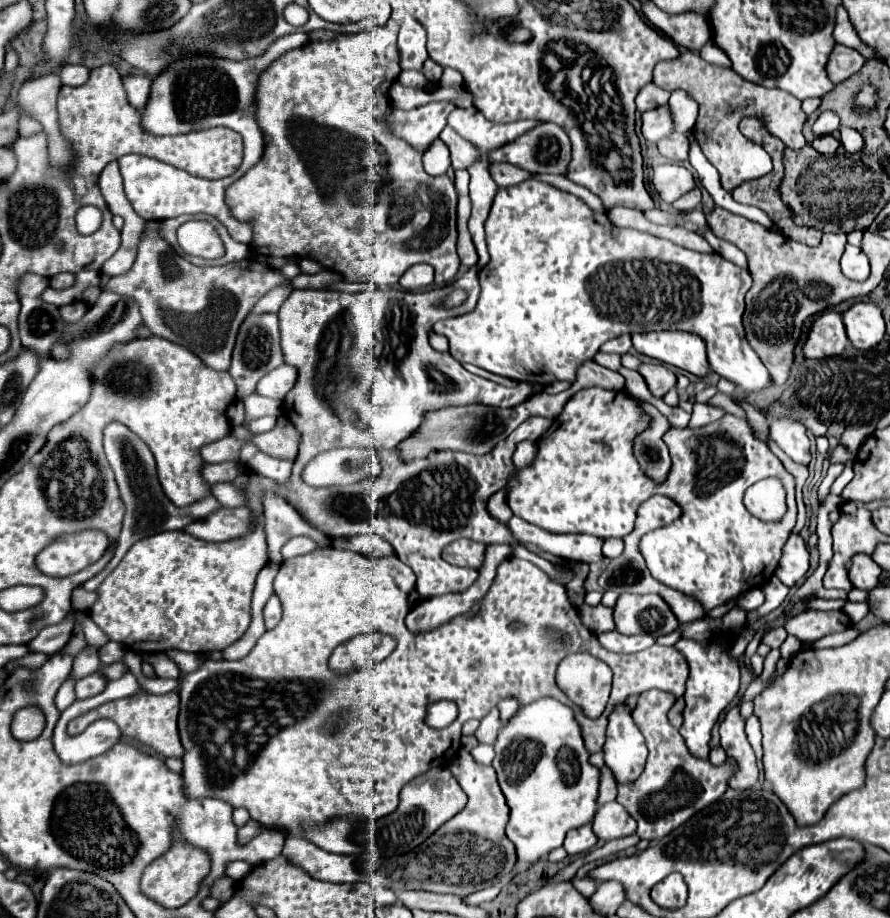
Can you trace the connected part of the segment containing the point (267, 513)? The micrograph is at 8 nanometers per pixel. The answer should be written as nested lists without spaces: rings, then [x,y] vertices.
[[[270,494],[264,500],[264,520],[266,520],[266,538],[268,538],[268,548],[270,548],[270,562],[282,562],[280,548],[284,542],[292,536],[310,536],[318,548],[328,548],[330,540],[322,536],[316,528],[308,526],[300,514],[286,502],[282,502],[278,496]]]

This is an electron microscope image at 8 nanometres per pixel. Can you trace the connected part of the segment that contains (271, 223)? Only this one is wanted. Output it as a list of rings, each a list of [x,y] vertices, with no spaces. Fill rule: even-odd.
[[[382,26],[372,28],[372,30],[366,30],[366,32],[360,32],[360,34],[342,34],[342,36],[334,38],[334,40],[328,40],[328,42],[308,42],[308,44],[304,44],[302,48],[294,48],[294,50],[286,52],[284,56],[280,56],[278,60],[274,60],[274,62],[260,74],[260,78],[258,78],[258,88],[256,88],[256,120],[258,120],[258,126],[262,128],[262,134],[264,134],[264,138],[266,138],[264,156],[260,158],[260,162],[258,162],[256,166],[252,166],[240,180],[236,180],[234,184],[230,184],[228,190],[226,190],[226,204],[232,206],[232,216],[234,216],[236,220],[240,220],[240,222],[250,222],[250,224],[252,224],[254,238],[252,238],[252,242],[250,242],[250,248],[252,248],[256,254],[281,257],[287,259],[287,262],[298,264],[298,260],[301,260],[302,258],[314,258],[314,260],[320,260],[320,248],[322,248],[322,266],[324,266],[326,270],[340,272],[340,274],[344,276],[344,280],[348,280],[348,282],[372,282],[372,284],[376,284],[376,286],[396,286],[398,280],[400,280],[400,276],[402,276],[402,272],[404,272],[406,268],[410,268],[412,264],[418,264],[418,262],[430,264],[430,266],[434,268],[434,284],[436,284],[438,288],[448,286],[448,284],[452,284],[452,282],[456,280],[456,274],[458,274],[458,268],[460,268],[460,260],[458,260],[458,254],[456,254],[456,200],[458,200],[458,196],[456,196],[454,182],[452,182],[448,176],[436,176],[436,178],[432,178],[430,174],[426,174],[424,168],[422,168],[422,154],[416,152],[412,146],[408,146],[404,140],[394,138],[394,136],[388,132],[388,128],[382,124],[386,106],[388,106],[388,102],[390,102],[388,88],[390,88],[390,84],[396,80],[398,74],[400,74],[400,68],[398,68],[396,34],[390,32],[388,28],[382,28]]]

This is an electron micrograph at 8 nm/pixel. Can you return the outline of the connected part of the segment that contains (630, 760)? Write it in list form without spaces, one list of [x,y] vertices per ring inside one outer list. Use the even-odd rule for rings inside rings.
[[[626,706],[610,714],[606,744],[602,748],[604,764],[610,768],[618,784],[634,782],[646,764],[646,744],[640,730],[634,726]]]

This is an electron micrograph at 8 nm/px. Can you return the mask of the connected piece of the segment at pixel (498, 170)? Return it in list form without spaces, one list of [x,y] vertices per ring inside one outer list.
[[[494,164],[492,176],[498,186],[512,186],[512,184],[524,182],[524,178],[530,178],[528,172],[516,168],[516,166],[510,166],[510,164]]]

